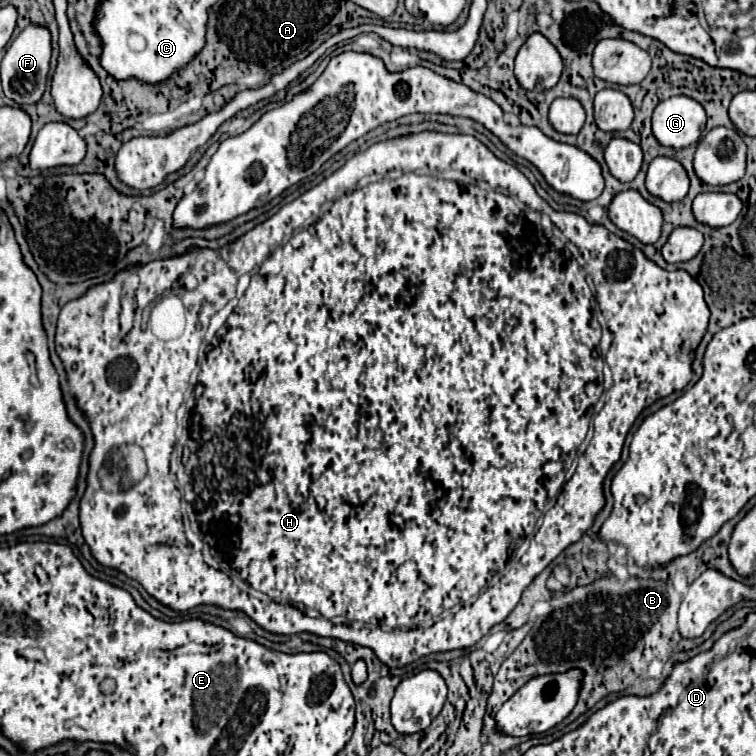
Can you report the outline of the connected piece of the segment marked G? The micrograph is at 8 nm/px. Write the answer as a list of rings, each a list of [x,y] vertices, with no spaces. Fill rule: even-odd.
[[[688,96],[662,100],[652,116],[652,132],[662,146],[684,148],[696,144],[706,126],[706,112]]]

